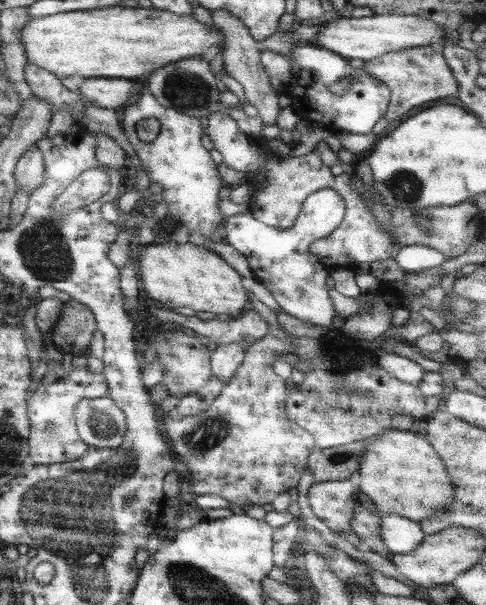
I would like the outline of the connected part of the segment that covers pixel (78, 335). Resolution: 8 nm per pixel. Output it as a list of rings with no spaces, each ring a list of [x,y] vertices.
[[[74,299],[60,303],[58,317],[49,329],[52,344],[62,355],[86,357],[86,345],[96,330],[94,317],[84,305]]]

